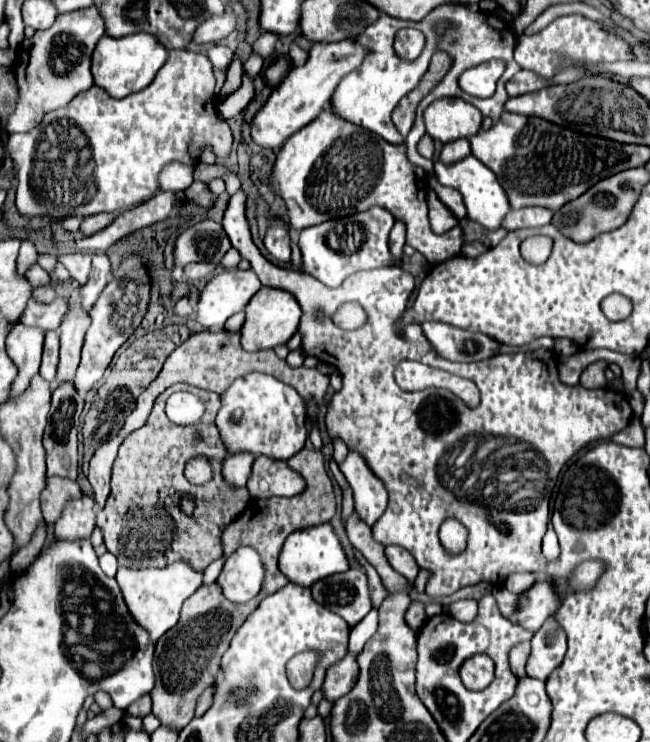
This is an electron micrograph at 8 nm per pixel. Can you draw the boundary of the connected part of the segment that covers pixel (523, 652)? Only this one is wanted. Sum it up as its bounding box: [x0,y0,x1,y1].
[510,641,530,678]

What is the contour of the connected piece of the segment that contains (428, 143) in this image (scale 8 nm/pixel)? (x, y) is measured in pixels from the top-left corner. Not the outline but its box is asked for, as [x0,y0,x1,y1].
[418,133,434,159]

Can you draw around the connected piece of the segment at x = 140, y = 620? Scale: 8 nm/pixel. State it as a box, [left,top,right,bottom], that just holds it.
[116,561,202,643]

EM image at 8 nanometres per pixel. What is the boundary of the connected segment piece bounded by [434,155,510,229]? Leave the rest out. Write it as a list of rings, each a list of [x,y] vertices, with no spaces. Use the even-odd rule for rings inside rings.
[[[470,155],[470,157],[458,161],[454,165],[444,165],[442,161],[436,161],[434,163],[434,169],[436,169],[438,181],[442,185],[454,187],[454,189],[458,189],[462,193],[470,219],[478,221],[480,225],[484,225],[488,229],[498,229],[500,227],[504,215],[510,211],[510,205],[508,205],[506,195],[502,193],[500,183],[496,181],[496,175],[484,163],[480,163],[474,155]]]

